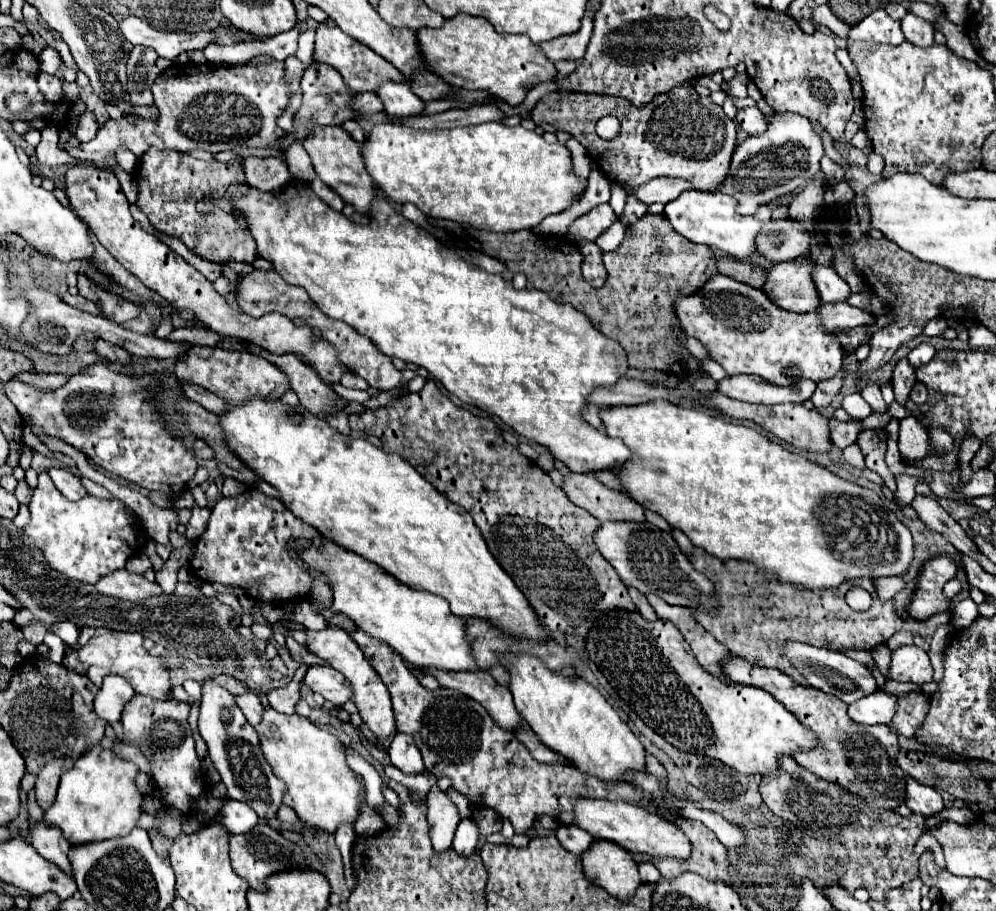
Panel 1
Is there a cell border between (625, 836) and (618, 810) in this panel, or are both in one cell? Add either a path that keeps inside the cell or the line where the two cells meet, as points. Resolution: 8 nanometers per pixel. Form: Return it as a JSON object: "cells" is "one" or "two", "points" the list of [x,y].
{"cells":"one","points":[[619,823]]}

